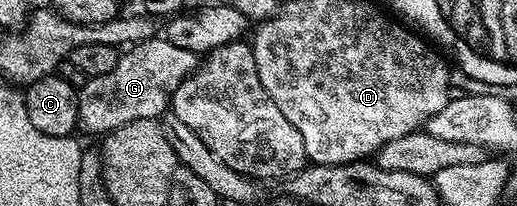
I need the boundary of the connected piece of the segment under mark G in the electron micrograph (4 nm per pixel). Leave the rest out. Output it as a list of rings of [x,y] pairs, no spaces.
[[[155,36],[148,39],[147,42],[140,42],[131,45],[119,57],[116,68],[104,76],[96,76],[89,79],[81,87],[80,97],[78,100],[78,124],[84,131],[90,134],[99,134],[105,136],[118,127],[135,122],[141,118],[158,118],[161,110],[171,105],[174,97],[174,90],[179,86],[189,74],[194,73],[200,65],[199,55],[193,54],[188,48],[178,48],[172,44],[165,36]]]

